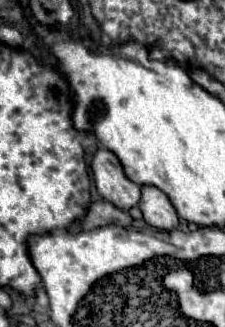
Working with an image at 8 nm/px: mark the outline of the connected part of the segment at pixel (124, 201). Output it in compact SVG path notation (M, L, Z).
M99 148L91 160L91 170L95 188L107 202L121 210L129 210L139 202L141 188L125 176L123 166L113 152Z

